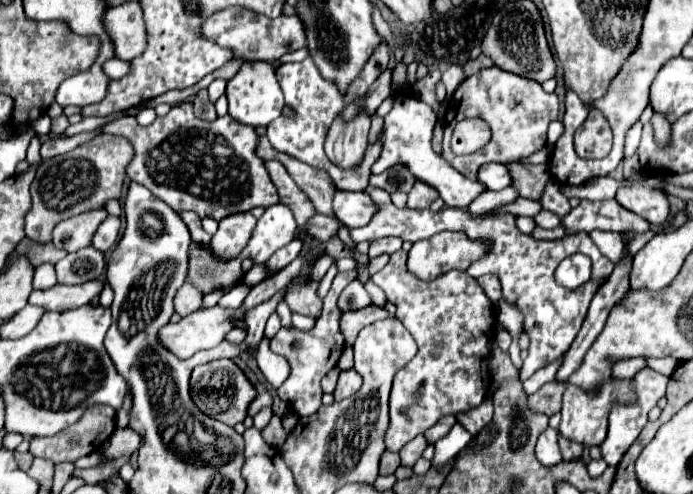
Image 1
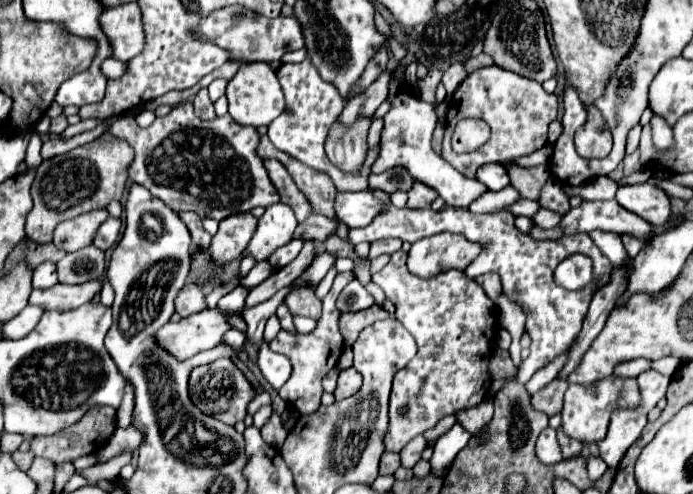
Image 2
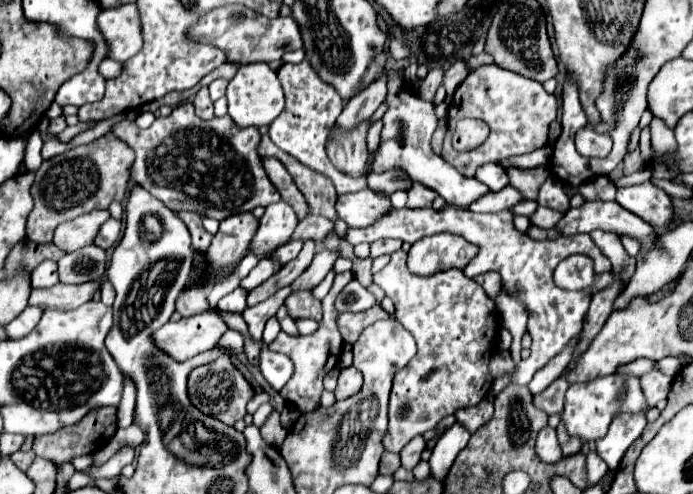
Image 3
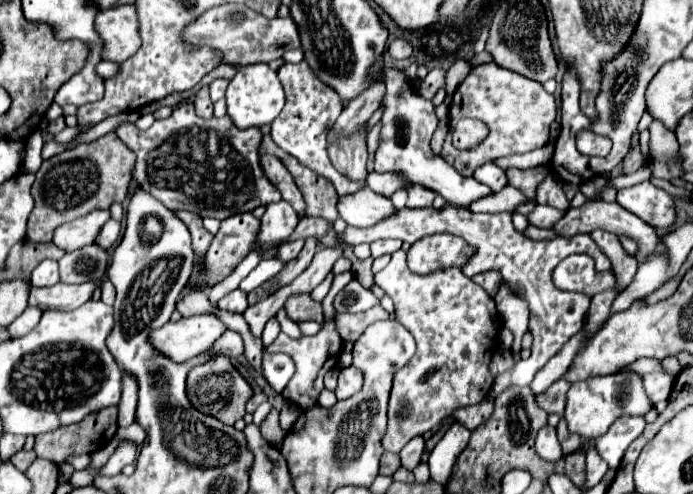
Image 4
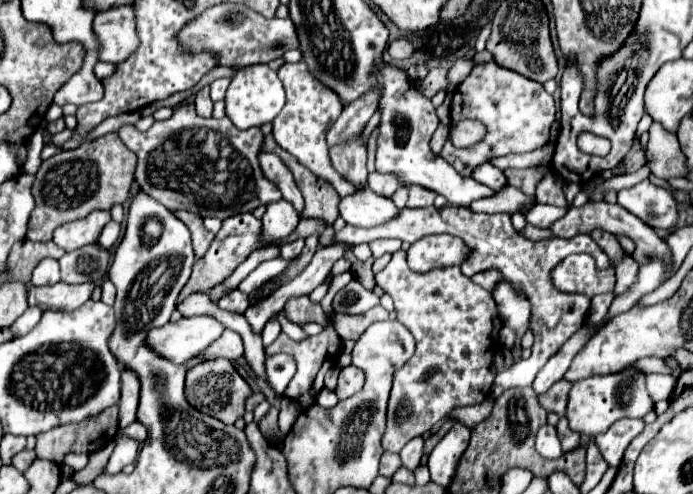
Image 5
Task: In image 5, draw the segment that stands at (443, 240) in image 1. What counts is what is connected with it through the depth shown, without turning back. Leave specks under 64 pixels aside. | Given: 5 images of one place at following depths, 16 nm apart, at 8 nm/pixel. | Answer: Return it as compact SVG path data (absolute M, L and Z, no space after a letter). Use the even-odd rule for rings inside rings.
M424 236L408 248L408 266L414 272L428 272L438 266L460 266L460 260L468 254L464 242L454 236Z

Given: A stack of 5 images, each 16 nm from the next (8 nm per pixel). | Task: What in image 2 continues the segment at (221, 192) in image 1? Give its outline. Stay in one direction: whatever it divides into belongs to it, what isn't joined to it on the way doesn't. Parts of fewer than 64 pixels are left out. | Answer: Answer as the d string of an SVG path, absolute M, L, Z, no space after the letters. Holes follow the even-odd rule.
M182 102L172 108L172 112L164 118L156 118L152 126L140 128L134 118L122 118L114 122L108 130L110 134L124 138L136 152L136 158L130 166L130 180L148 188L152 196L162 200L168 208L174 212L182 210L192 210L198 216L208 216L214 220L224 220L226 216L240 214L240 212L250 212L256 206L270 206L280 200L274 184L270 182L264 164L260 156L256 154L260 134L252 126L240 126L234 124L234 120L226 114L222 118L214 120L200 120L194 114L192 102Z

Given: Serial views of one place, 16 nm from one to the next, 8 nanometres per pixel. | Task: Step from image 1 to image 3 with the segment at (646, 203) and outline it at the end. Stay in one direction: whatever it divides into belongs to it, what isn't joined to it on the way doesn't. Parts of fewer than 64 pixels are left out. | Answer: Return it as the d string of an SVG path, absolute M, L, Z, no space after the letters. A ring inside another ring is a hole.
M642 182L630 188L620 188L616 202L640 216L654 228L666 228L674 222L672 198L652 182Z

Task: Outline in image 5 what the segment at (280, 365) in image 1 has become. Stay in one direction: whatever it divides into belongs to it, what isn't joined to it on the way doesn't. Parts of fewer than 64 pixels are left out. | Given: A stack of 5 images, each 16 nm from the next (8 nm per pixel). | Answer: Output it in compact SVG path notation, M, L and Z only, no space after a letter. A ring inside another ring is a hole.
M288 354L266 356L266 372L268 372L274 392L284 396L284 390L288 388L288 382L292 380L292 376L296 372L296 362Z

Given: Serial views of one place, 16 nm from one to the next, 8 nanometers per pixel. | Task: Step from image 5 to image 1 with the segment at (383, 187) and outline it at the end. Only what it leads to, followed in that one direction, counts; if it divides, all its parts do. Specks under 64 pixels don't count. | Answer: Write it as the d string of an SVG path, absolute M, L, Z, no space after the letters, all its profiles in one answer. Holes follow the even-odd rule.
M390 168L388 172L382 172L378 176L370 176L370 186L382 188L388 194L400 190L400 192L410 192L410 188L414 186L416 180L412 180L412 176L408 176L406 168Z

